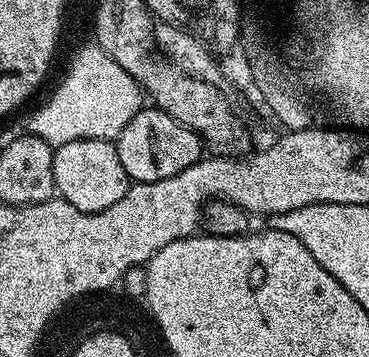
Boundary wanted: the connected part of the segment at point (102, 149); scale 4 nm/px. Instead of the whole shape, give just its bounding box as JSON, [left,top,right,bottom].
[52,139,130,213]

